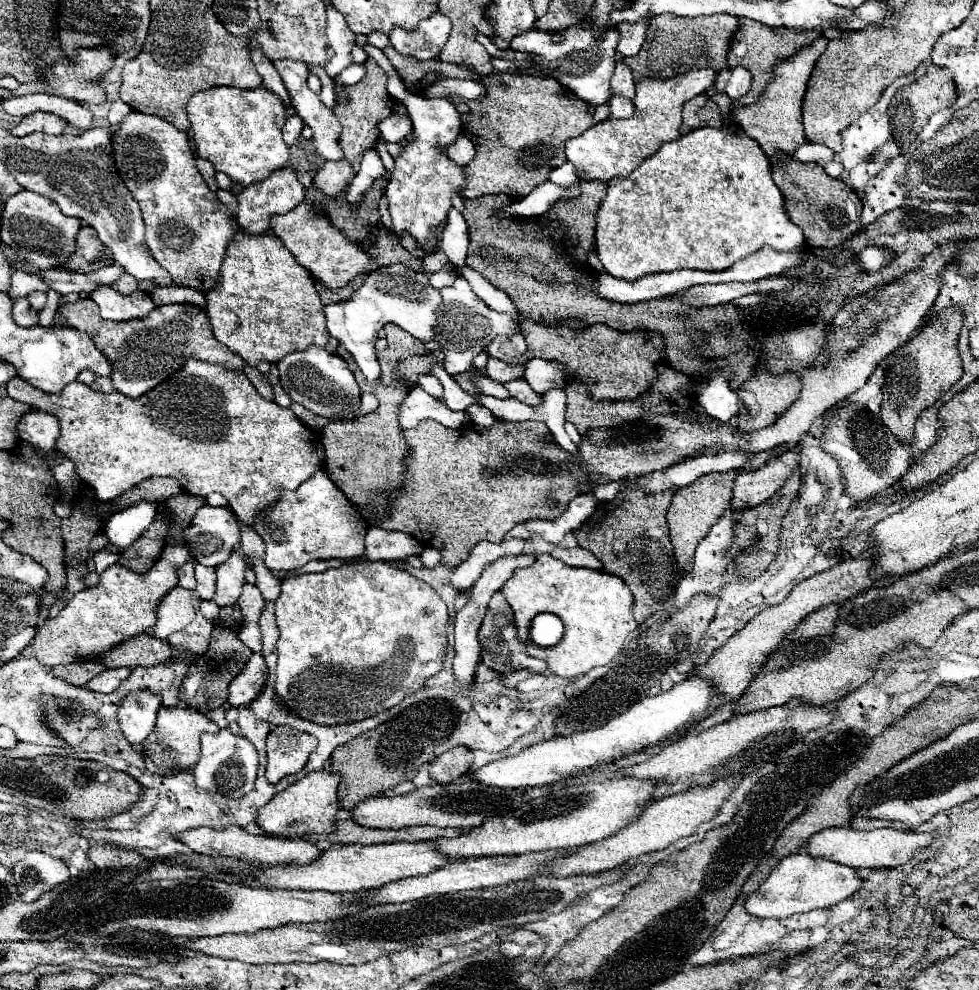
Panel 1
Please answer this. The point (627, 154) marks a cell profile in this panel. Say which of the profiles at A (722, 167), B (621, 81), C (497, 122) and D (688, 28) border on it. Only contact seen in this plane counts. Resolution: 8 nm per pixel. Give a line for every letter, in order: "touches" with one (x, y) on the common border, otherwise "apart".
A: touches (644, 159)
B: touches (634, 90)
C: touches (574, 137)
D: touches (677, 74)

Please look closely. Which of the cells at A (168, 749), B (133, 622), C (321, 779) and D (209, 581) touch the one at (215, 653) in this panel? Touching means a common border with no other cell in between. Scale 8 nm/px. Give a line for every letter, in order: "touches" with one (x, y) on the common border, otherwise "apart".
A: touches (188, 706)
B: apart
C: apart
D: apart

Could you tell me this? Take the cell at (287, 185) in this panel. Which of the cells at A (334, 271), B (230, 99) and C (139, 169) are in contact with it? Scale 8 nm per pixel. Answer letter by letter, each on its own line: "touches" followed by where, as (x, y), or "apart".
A: touches (282, 214)
B: touches (263, 180)
C: touches (239, 224)

